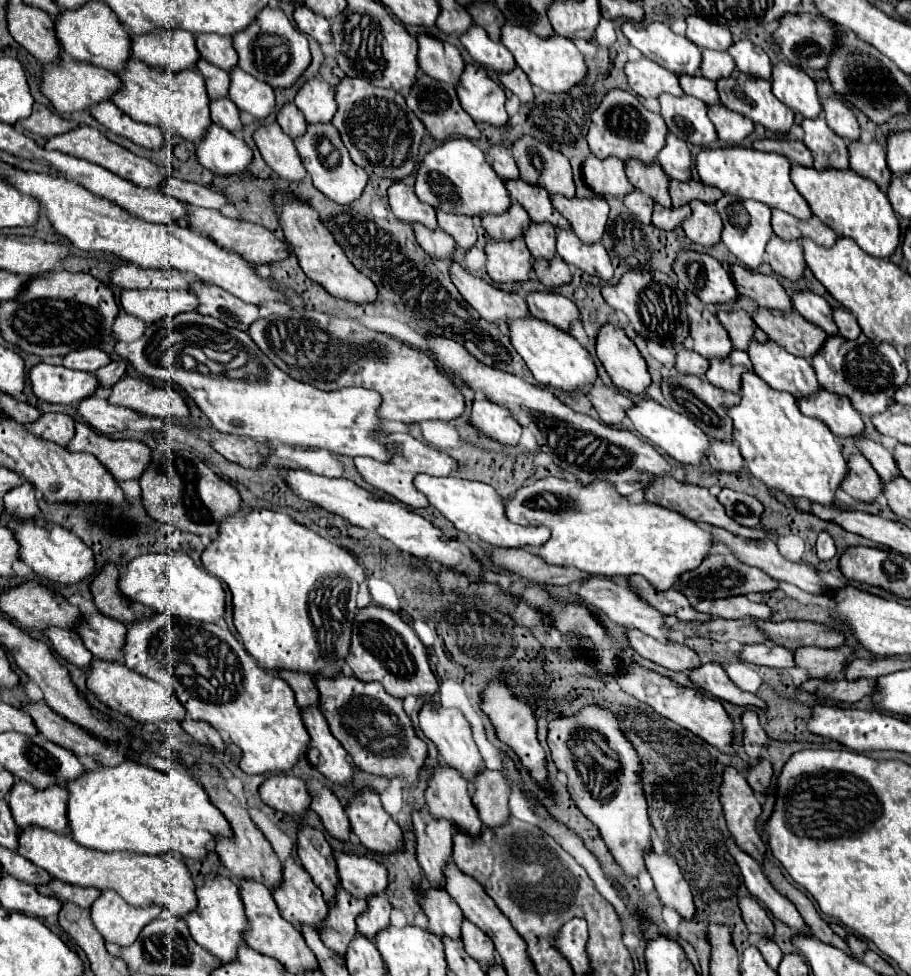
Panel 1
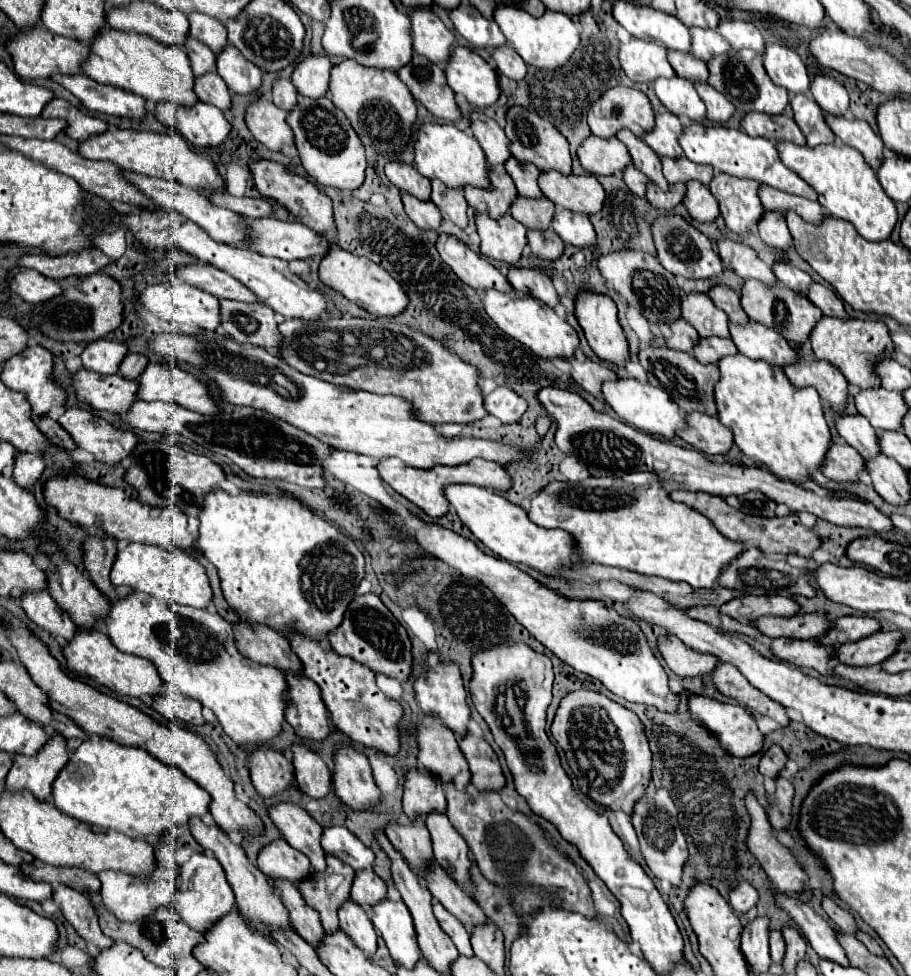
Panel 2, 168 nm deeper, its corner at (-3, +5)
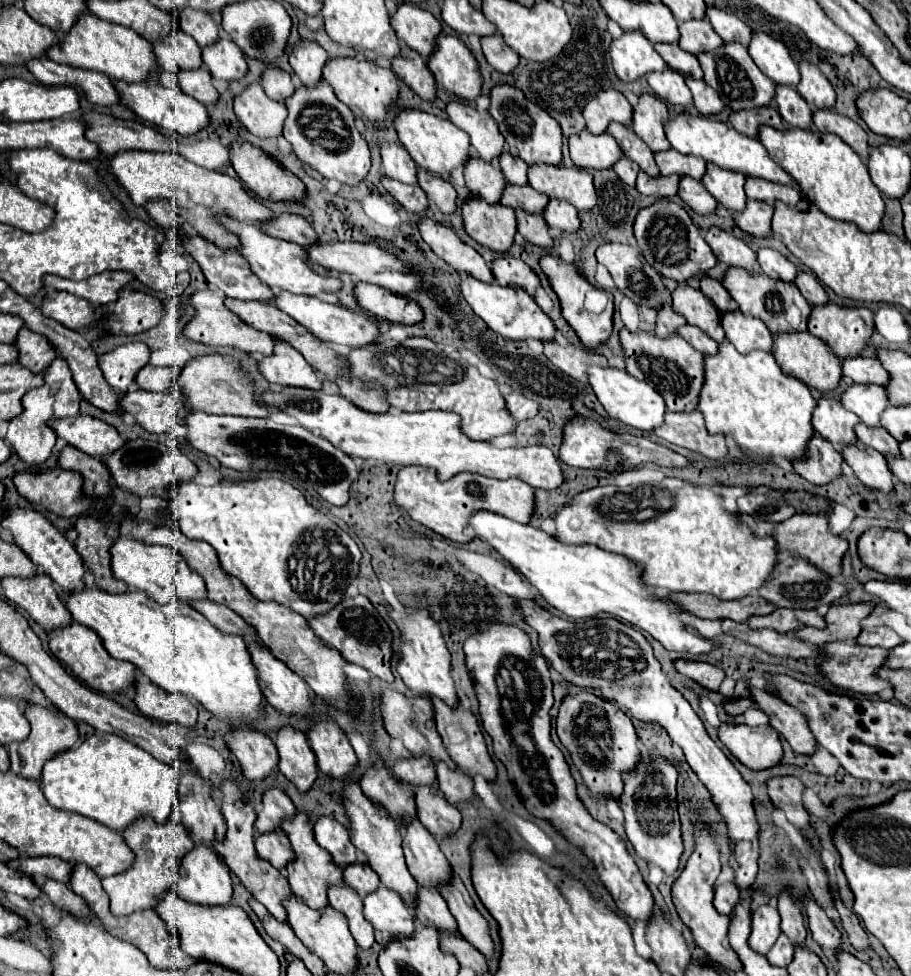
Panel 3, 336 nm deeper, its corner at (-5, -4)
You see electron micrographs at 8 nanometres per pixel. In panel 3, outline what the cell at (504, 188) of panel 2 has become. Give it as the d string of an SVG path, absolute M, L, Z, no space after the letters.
M471 158L465 164L465 182L471 196L483 198L489 204L499 204L503 188L507 186L501 168L497 164L487 164L481 158Z

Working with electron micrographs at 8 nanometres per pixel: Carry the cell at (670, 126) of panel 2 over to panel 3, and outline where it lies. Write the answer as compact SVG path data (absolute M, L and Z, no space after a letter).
M643 94L633 112L633 132L653 152L669 150L671 144L665 136L665 122L669 120L667 104L653 94Z

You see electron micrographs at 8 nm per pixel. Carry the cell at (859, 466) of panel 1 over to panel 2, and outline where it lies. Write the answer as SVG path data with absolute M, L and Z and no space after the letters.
M831 443L829 453L825 455L825 463L821 465L821 473L837 483L857 481L859 471L865 469L863 457L849 445Z

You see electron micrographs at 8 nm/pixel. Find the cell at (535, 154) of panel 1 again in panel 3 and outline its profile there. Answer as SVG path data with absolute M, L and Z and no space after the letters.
M495 86L491 90L491 116L499 124L499 132L505 136L509 144L509 154L525 160L529 166L533 164L551 164L561 166L563 154L563 134L561 128L551 116L547 116L545 110L531 104L517 88L511 86Z

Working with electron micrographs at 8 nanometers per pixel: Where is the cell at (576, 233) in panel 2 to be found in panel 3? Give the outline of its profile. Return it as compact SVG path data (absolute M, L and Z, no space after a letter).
M551 200L547 204L547 212L543 214L543 218L551 228L555 228L555 232L571 234L581 228L577 208L571 208L571 204L563 204L559 200Z

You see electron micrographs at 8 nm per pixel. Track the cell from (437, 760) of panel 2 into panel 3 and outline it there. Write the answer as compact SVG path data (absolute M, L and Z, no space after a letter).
M383 690L381 692L381 712L385 730L403 742L403 746L411 752L411 756L429 756L433 762L445 762L451 770L455 770L453 760L447 756L441 736L435 730L435 710L427 696L407 696L397 690Z

